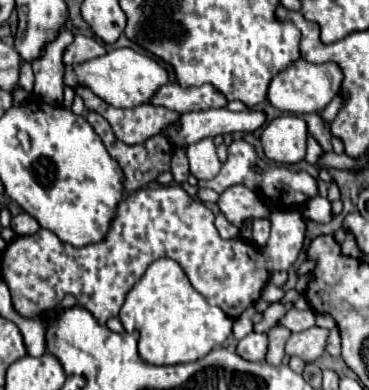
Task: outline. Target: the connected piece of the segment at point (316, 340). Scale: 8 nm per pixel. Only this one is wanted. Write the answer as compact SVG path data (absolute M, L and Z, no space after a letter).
M308 328L304 332L292 334L286 342L286 354L288 356L298 356L304 362L314 362L316 358L322 356L324 344L328 340L328 330L324 328Z

